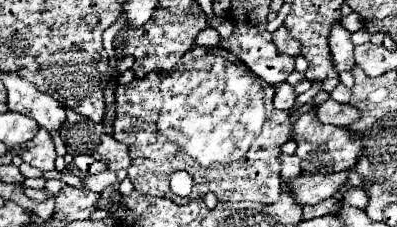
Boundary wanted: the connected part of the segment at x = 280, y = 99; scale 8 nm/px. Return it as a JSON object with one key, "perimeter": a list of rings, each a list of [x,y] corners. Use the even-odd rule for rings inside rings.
{"perimeter":[[[281,84],[277,86],[277,94],[273,98],[273,106],[277,106],[279,110],[289,110],[295,104],[295,92],[289,84]]]}

